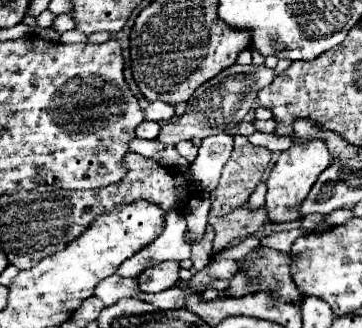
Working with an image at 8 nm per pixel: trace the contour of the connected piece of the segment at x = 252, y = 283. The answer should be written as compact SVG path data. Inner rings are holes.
M263 249L263 257L247 261L243 271L239 271L231 279L231 287L225 291L233 297L243 297L247 293L257 293L263 289L271 289L275 297L291 303L301 299L299 289L291 281L291 255L279 253L275 249Z

